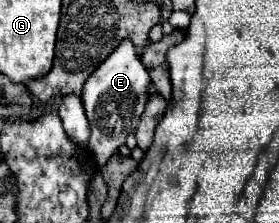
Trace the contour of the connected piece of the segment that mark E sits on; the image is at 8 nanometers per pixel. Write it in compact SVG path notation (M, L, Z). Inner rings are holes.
M121 41L111 57L107 57L107 61L103 61L103 65L99 65L99 69L95 69L95 73L91 73L89 81L83 85L81 101L91 123L91 139L87 149L91 151L99 167L103 167L107 159L119 149L119 145L125 143L127 135L135 133L149 97L149 87L149 73L139 61L131 41Z

